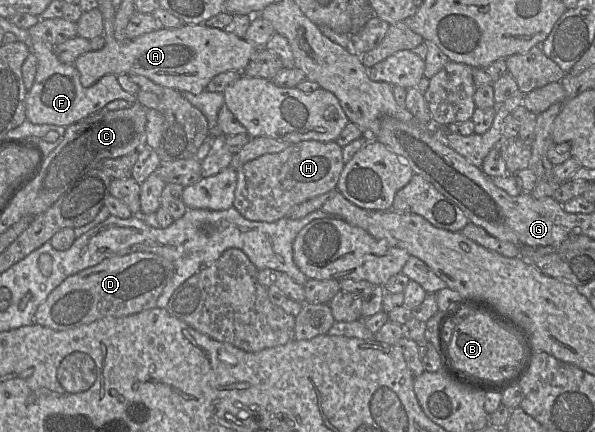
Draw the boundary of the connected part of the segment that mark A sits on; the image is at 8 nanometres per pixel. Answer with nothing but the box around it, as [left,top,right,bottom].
[74,24,257,95]

